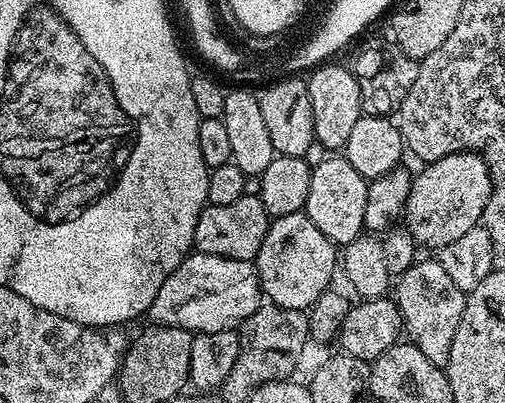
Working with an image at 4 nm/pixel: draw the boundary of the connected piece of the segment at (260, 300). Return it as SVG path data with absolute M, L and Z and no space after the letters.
M195 251L165 277L165 285L157 289L157 297L153 297L153 305L149 312L152 324L165 327L179 327L183 331L198 333L217 333L218 331L233 331L242 328L243 322L257 309L264 306L265 296L259 287L259 274L255 271L255 264L250 259L230 259L220 255L210 255Z

